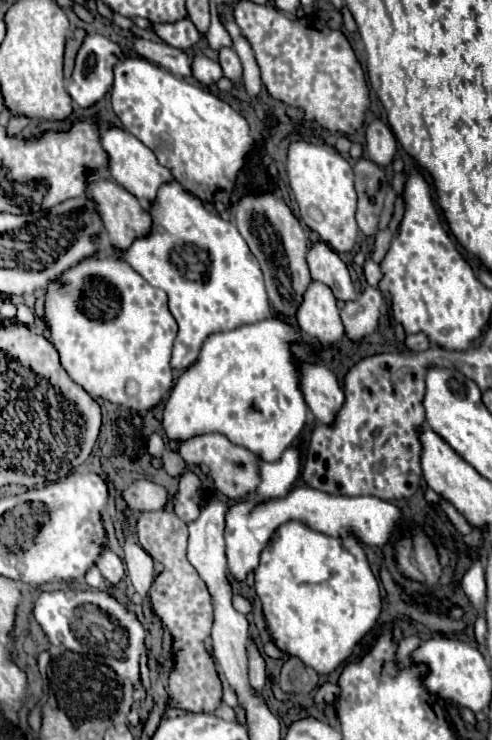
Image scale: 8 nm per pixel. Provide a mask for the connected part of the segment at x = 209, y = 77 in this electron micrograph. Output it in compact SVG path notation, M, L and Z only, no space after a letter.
M194 56L190 68L192 68L192 76L204 86L212 86L222 78L220 64L210 60L208 56Z

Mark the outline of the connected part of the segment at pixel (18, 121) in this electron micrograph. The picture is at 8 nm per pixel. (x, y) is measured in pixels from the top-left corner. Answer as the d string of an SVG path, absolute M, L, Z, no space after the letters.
M16 114L16 116L12 116L10 122L8 122L8 134L12 134L12 136L20 134L22 128L24 128L28 122L30 122L30 118L26 118L24 114Z

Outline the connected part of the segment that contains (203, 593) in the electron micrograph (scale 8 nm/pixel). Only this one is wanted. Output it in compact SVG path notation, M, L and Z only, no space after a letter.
M186 562L164 566L152 580L150 602L162 626L172 634L172 668L168 674L168 708L190 710L196 714L214 714L222 704L222 682L218 676L216 658L206 648L206 638L212 630L210 594L194 566Z

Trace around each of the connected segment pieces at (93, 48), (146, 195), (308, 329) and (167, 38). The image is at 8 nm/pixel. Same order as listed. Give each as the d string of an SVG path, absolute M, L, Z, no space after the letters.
M86 34L72 78L68 80L68 94L82 108L96 104L112 86L114 66L120 60L120 46L100 34Z
M108 128L102 134L102 148L108 152L110 156L110 174L112 178L126 188L132 196L136 196L138 200L146 200L146 202L154 202L154 194L158 192L158 186L172 182L172 174L170 170L166 170L164 166L160 166L160 162L156 160L154 152L144 146L136 136L132 136L126 130L118 130L118 128Z
M312 282L308 286L304 302L298 308L296 322L308 338L320 342L322 346L334 346L344 336L336 298L332 290L320 282Z
M182 18L174 24L154 24L154 32L166 44L180 48L180 50L188 50L200 40L200 32L196 30L196 26L188 18Z

